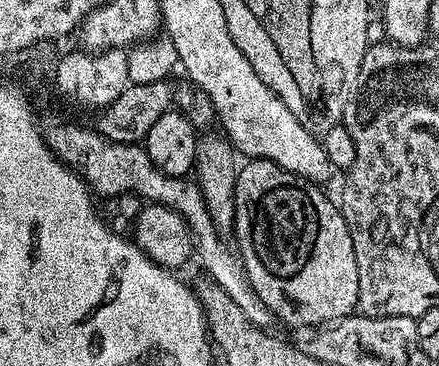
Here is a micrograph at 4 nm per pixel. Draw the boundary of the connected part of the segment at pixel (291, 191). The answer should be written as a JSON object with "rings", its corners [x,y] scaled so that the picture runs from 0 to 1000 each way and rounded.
{"rings":[[[572,434],[560,448],[535,478],[531,650],[576,795],[585,795],[620,863],[633,874],[638,866],[665,902],[708,899],[802,863],[818,831],[813,697],[804,697],[804,653],[795,653],[779,571],[727,519],[733,514],[720,497],[679,484],[631,445]]]}

